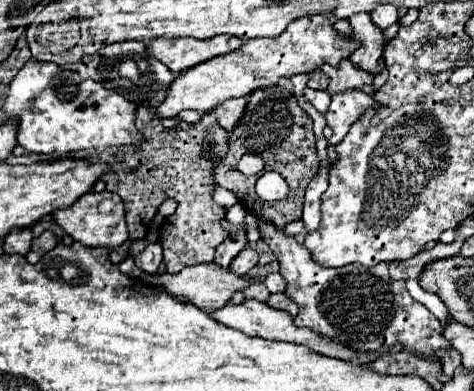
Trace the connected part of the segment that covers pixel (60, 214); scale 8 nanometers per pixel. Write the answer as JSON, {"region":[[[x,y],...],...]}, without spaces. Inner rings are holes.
{"region":[[[86,192],[72,206],[68,206],[64,210],[56,210],[54,220],[64,228],[64,232],[68,236],[72,236],[76,242],[80,242],[86,248],[106,248],[106,250],[120,248],[128,240],[128,228],[126,228],[126,220],[124,220],[122,202],[118,198],[112,198],[116,202],[116,208],[112,214],[104,216],[104,214],[98,214],[98,210],[96,210],[96,206],[102,198],[104,198],[104,194],[100,194],[100,192]]]}

